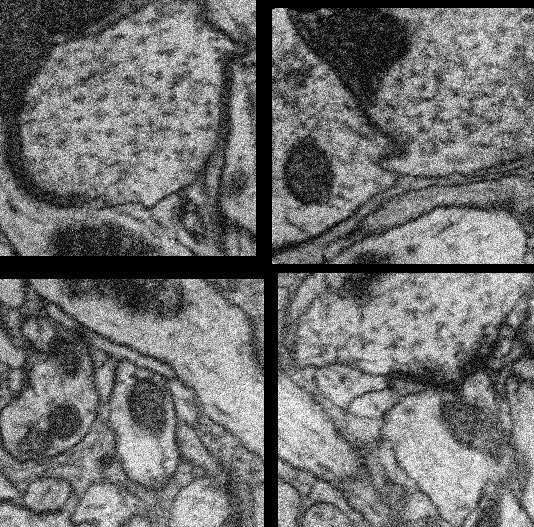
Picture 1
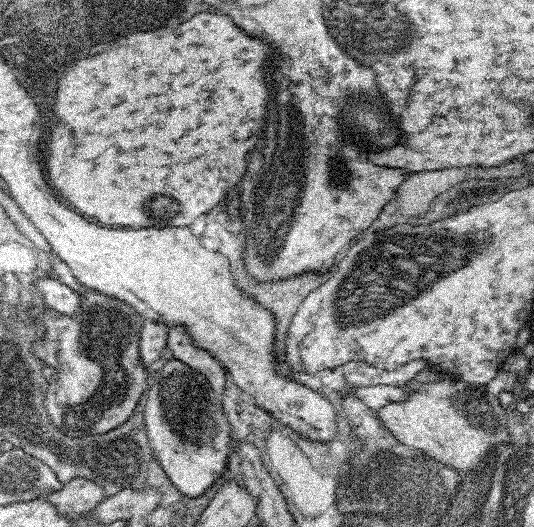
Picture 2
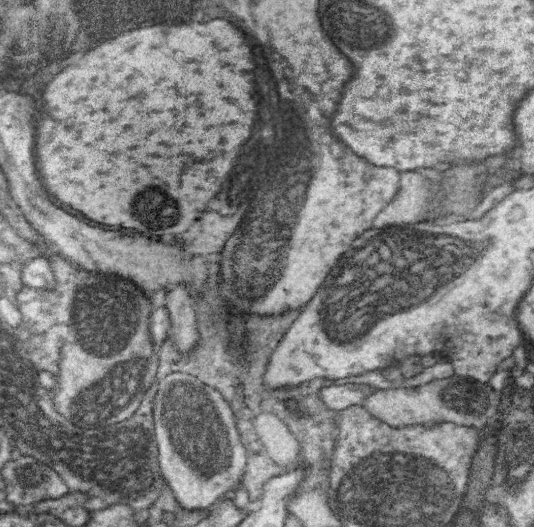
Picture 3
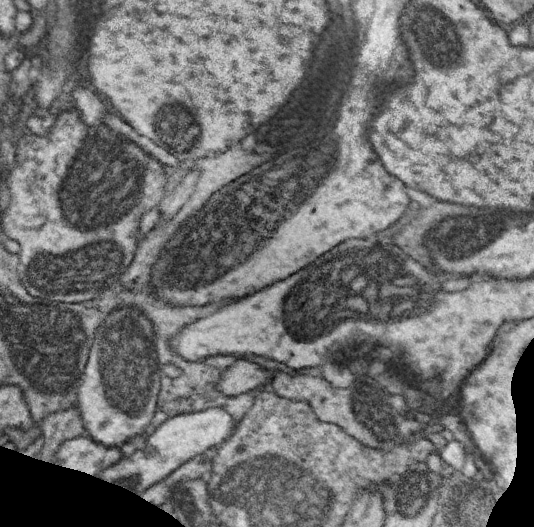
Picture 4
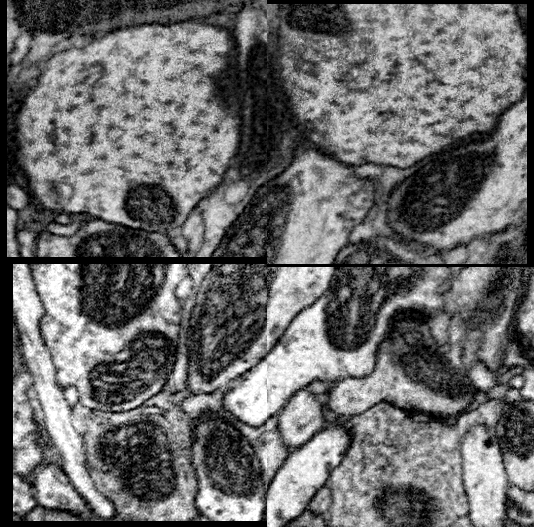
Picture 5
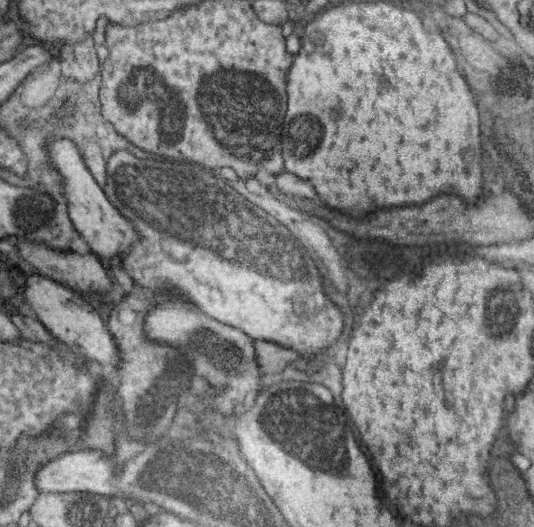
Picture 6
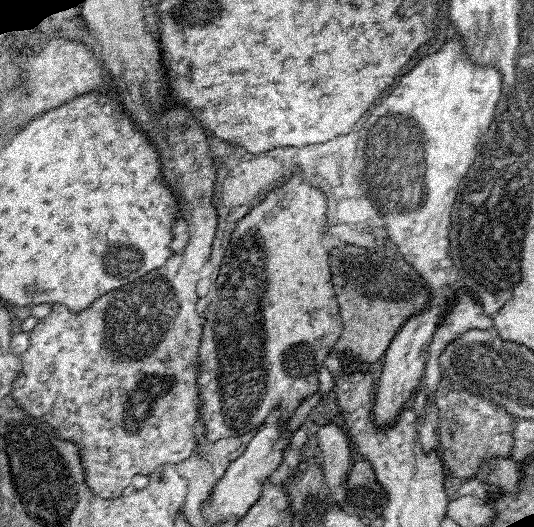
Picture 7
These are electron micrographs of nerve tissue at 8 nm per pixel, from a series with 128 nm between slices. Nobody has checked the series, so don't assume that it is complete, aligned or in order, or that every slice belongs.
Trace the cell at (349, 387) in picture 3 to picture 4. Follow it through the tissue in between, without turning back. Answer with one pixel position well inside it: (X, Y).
(244, 376)

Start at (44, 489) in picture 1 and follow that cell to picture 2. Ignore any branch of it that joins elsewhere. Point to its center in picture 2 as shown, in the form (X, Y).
(79, 498)

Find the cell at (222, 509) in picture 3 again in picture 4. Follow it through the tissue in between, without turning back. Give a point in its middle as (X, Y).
(81, 462)

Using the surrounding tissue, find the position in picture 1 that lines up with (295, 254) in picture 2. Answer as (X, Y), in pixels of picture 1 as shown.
(249, 243)

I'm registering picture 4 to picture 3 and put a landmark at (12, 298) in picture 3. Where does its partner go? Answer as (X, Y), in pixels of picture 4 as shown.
(15, 148)

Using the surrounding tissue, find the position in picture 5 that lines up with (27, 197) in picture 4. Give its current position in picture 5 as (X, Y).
(55, 331)

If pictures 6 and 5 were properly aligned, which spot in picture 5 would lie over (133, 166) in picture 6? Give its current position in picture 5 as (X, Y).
(187, 375)

